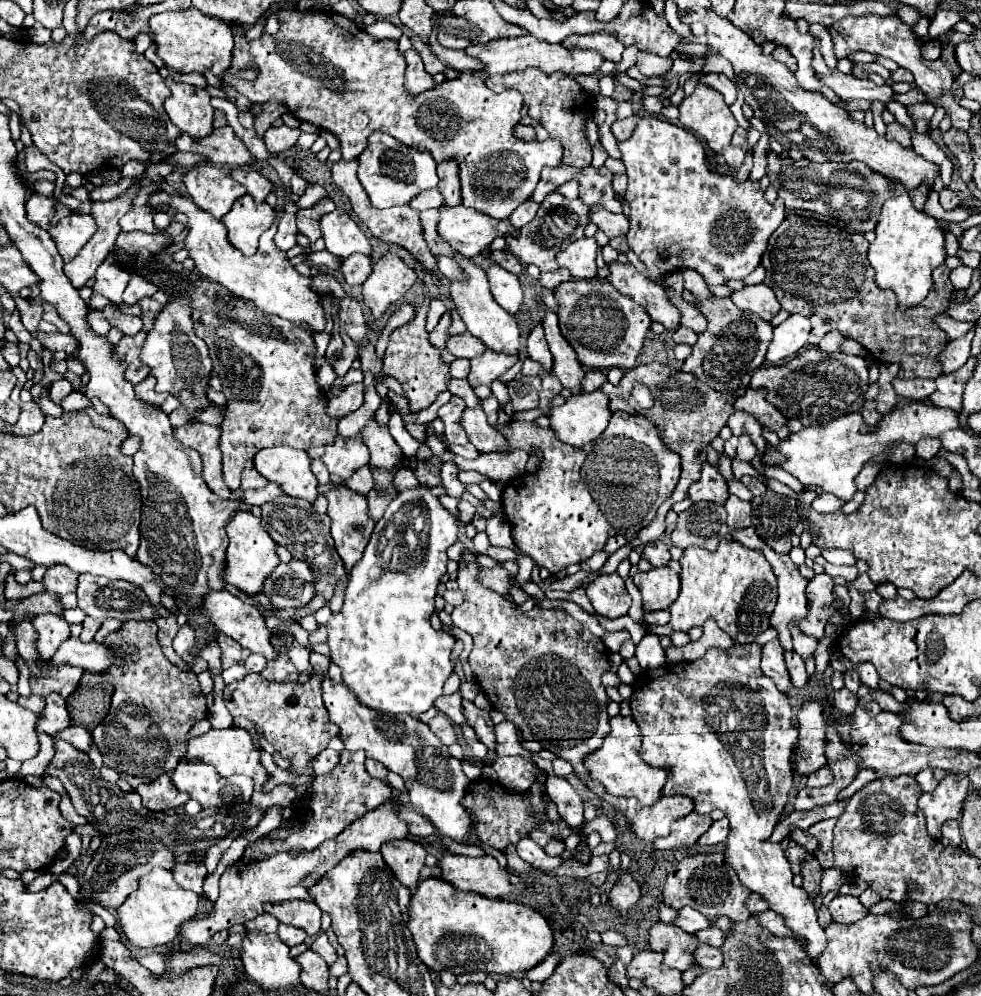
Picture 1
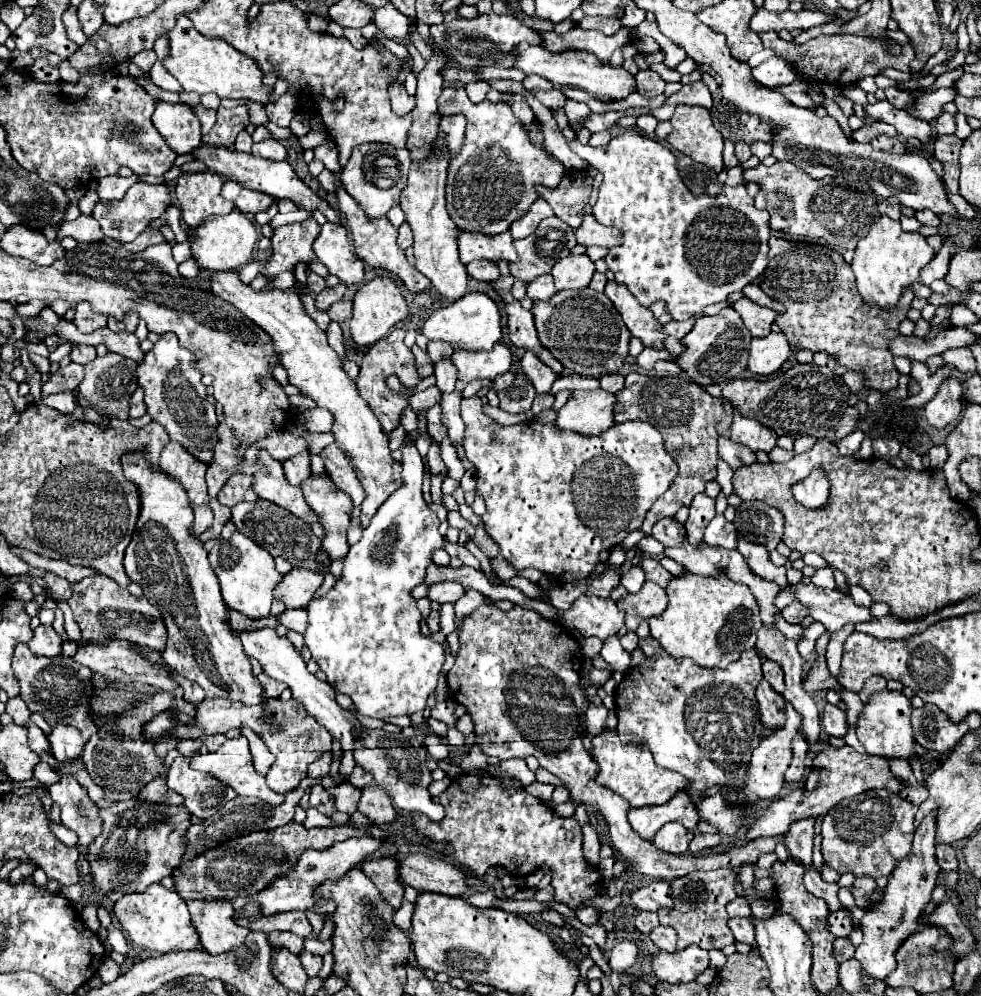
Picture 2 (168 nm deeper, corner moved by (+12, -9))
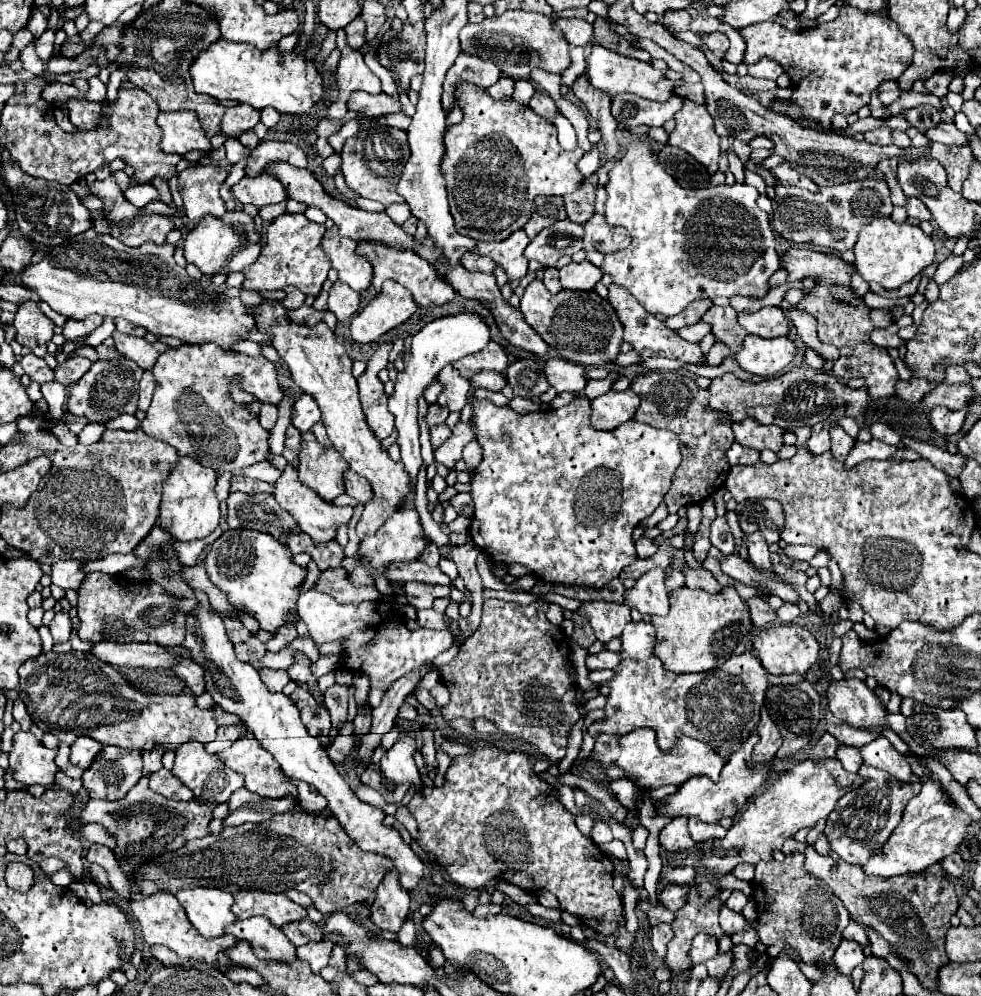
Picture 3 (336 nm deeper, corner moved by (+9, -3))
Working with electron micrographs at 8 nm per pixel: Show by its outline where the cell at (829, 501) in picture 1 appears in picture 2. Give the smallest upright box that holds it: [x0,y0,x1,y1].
[718,438,756,468]

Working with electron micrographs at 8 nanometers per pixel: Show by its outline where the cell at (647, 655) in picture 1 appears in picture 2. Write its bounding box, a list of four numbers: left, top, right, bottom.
[600,636,630,672]

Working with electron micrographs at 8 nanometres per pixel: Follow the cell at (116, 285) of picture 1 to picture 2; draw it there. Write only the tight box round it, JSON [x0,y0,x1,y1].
[74,302,108,334]

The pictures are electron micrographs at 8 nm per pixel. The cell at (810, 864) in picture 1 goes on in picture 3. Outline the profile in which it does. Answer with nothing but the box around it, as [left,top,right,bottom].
[751,852,851,966]

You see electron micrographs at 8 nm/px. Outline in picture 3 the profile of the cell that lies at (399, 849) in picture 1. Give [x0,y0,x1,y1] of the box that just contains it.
[371,868,409,932]

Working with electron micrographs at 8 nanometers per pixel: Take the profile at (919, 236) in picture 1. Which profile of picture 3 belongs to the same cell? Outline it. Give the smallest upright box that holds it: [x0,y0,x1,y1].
[855,218,935,290]

